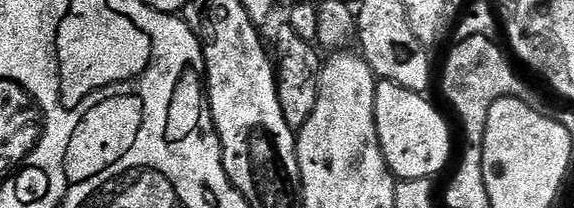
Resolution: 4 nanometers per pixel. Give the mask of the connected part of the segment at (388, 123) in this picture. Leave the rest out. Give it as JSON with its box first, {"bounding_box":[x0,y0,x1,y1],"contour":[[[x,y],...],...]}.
{"bounding_box":[374,81,450,180],"contour":[[[385,81],[374,92],[376,133],[386,165],[395,180],[433,180],[450,159],[450,127],[446,119],[426,100],[425,94]]]}

